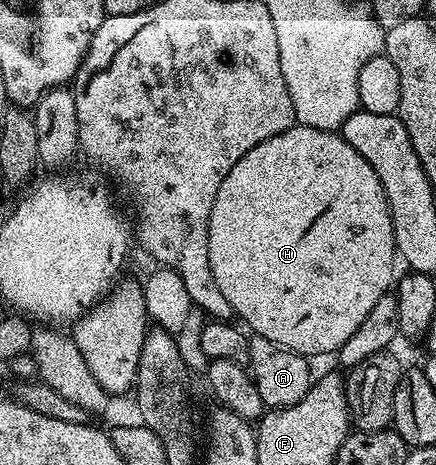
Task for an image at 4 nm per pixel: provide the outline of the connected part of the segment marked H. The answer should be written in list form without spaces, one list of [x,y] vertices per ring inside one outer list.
[[[299,124],[290,126],[280,136],[272,136],[264,140],[264,144],[256,144],[248,156],[240,156],[232,172],[224,176],[224,184],[220,184],[220,192],[216,192],[216,201],[212,203],[212,216],[208,220],[208,264],[212,264],[212,276],[216,280],[216,288],[220,288],[221,294],[232,304],[235,315],[247,322],[253,333],[260,338],[267,338],[282,346],[294,354],[311,356],[310,354],[333,355],[364,324],[364,316],[372,312],[376,300],[380,296],[391,293],[396,282],[394,274],[394,258],[396,262],[396,247],[394,245],[394,229],[392,228],[392,216],[388,208],[388,200],[384,196],[384,188],[380,184],[380,176],[348,144],[341,133],[332,130],[318,130],[316,127],[306,127]]]

